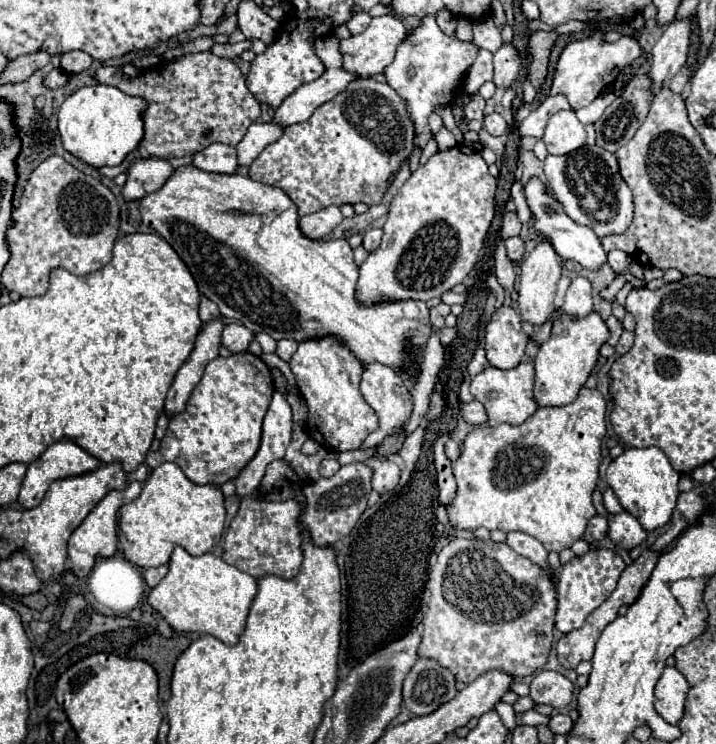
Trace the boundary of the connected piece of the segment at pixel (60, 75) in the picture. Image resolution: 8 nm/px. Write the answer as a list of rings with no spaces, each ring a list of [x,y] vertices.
[[[53,69],[53,71],[47,73],[47,77],[43,79],[43,85],[49,87],[49,89],[59,89],[59,87],[63,87],[67,81],[69,81],[69,75],[67,75],[65,71]]]

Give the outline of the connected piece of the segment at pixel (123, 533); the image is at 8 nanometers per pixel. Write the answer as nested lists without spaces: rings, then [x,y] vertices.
[[[163,463],[157,469],[153,469],[149,479],[145,481],[143,493],[135,501],[125,503],[119,509],[119,543],[123,547],[125,557],[133,565],[143,569],[169,563],[171,553],[177,545],[181,545],[191,555],[209,553],[221,539],[223,529],[225,529],[225,497],[221,489],[217,485],[197,485],[189,481],[187,475],[175,463]]]

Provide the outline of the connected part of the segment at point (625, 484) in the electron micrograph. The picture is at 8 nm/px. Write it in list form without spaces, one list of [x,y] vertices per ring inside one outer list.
[[[657,447],[645,449],[625,449],[617,459],[607,467],[607,483],[615,491],[619,503],[627,513],[637,517],[645,531],[663,527],[677,505],[679,495],[679,473],[671,467],[665,453]]]

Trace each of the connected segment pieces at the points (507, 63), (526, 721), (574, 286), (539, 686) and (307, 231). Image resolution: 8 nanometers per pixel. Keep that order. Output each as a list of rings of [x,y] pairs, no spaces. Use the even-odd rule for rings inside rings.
[[[503,43],[493,53],[493,63],[495,63],[495,79],[493,79],[493,83],[497,87],[509,87],[519,75],[521,55],[515,49],[513,43]]]
[[[529,709],[525,713],[515,713],[515,721],[517,721],[517,725],[533,725],[533,727],[537,727],[537,725],[547,725],[549,717]]]
[[[577,277],[571,281],[567,295],[565,295],[565,303],[561,307],[563,313],[571,315],[571,317],[585,317],[587,313],[593,311],[593,299],[591,299],[591,283],[583,277]]]
[[[541,671],[529,685],[529,697],[535,703],[545,703],[555,709],[563,709],[571,703],[573,683],[557,671]]]
[[[331,205],[331,207],[325,207],[321,211],[299,217],[299,229],[305,237],[321,239],[327,233],[331,233],[341,221],[343,221],[343,215],[341,215],[339,207]]]

